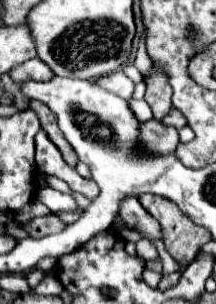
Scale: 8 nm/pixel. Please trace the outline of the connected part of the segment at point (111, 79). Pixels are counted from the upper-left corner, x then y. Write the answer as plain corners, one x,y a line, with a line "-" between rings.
114,71
110,75
104,75
102,79
96,81
102,89
122,97
122,99
130,99
132,97
132,91
134,91
134,83
122,73
122,71

